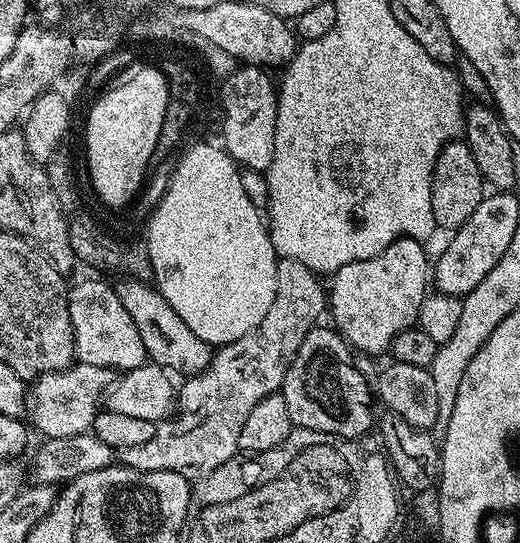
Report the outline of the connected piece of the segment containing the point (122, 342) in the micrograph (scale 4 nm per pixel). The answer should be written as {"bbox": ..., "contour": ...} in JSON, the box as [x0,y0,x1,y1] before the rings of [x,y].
{"bbox":[69,280,146,374],"contour":[[[101,280],[74,283],[69,289],[69,309],[75,334],[76,359],[80,363],[111,368],[121,374],[146,363],[143,338],[139,338],[139,330],[135,330],[135,322],[131,322],[123,302],[119,302],[112,283],[104,284]]]}

